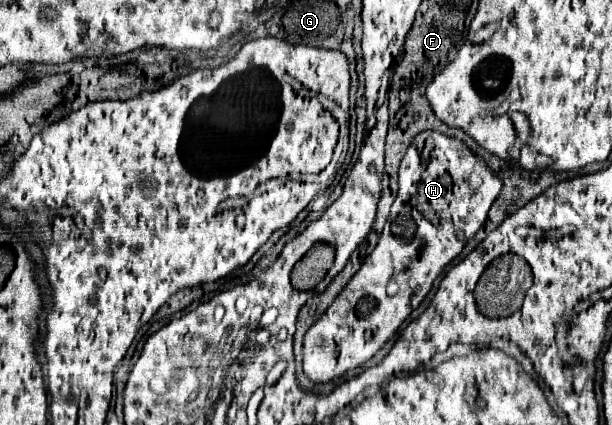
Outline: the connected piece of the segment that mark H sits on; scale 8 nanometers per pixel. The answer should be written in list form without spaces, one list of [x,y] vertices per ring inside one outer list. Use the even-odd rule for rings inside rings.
[[[426,130],[414,138],[400,164],[398,176],[398,198],[392,204],[390,216],[376,248],[368,254],[360,270],[336,296],[324,316],[320,316],[320,320],[312,324],[304,336],[304,372],[312,382],[328,382],[370,360],[398,330],[398,326],[410,316],[410,312],[420,306],[440,272],[464,250],[472,236],[484,226],[492,202],[502,192],[502,180],[480,156],[476,156],[464,142],[432,130]]]

